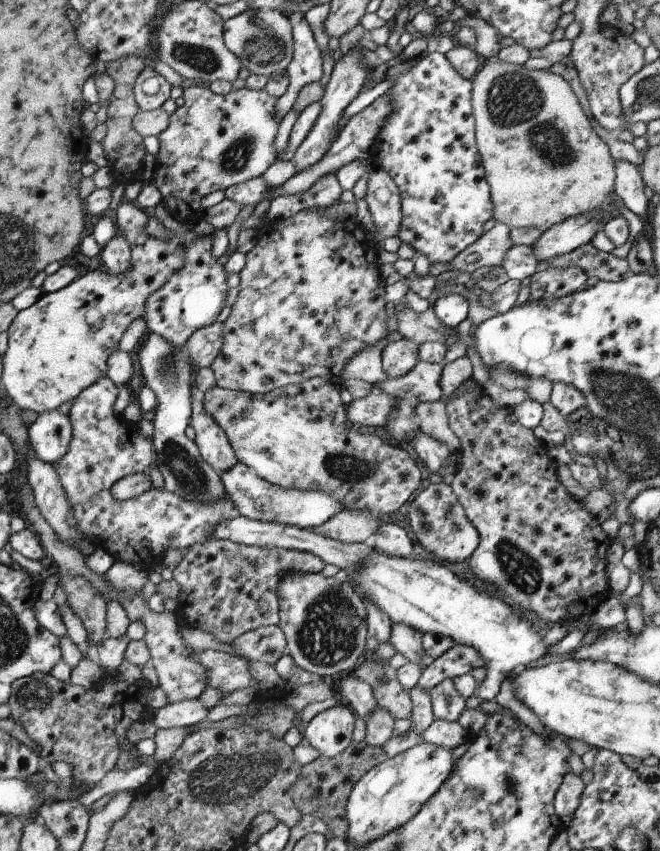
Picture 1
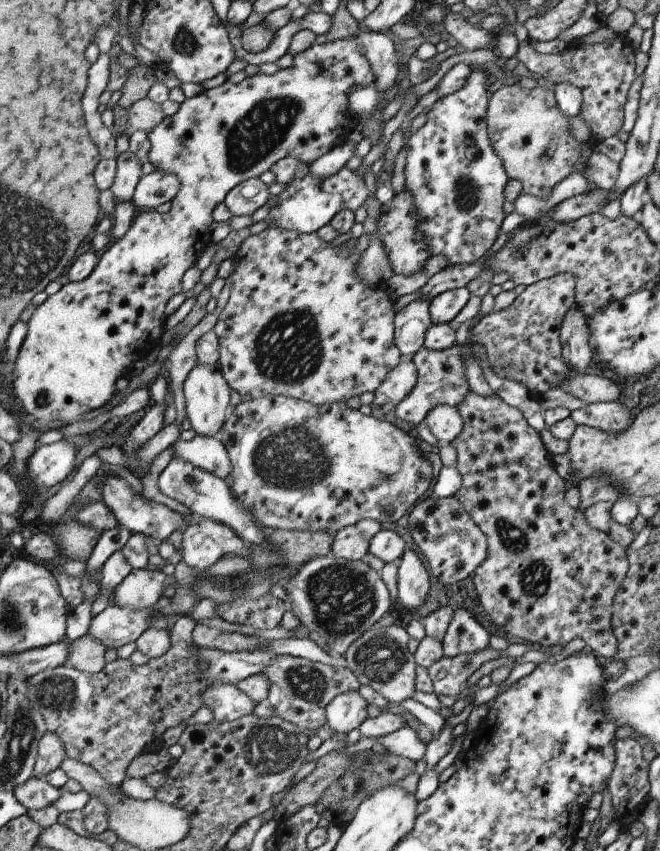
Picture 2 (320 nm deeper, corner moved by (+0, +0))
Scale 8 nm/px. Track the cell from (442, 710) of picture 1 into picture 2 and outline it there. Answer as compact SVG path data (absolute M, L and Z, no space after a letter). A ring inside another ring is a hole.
M509 644L503 651L486 647L484 650L459 654L450 658L443 655L440 660L433 662L427 669L433 682L434 693L440 695L456 696L461 693L466 681L473 672L476 672L484 662L490 662L494 658L501 656L518 656L524 655L530 650L524 644Z

